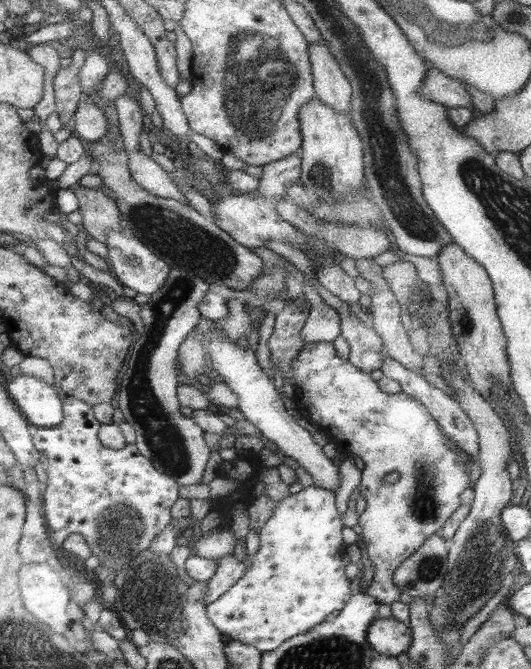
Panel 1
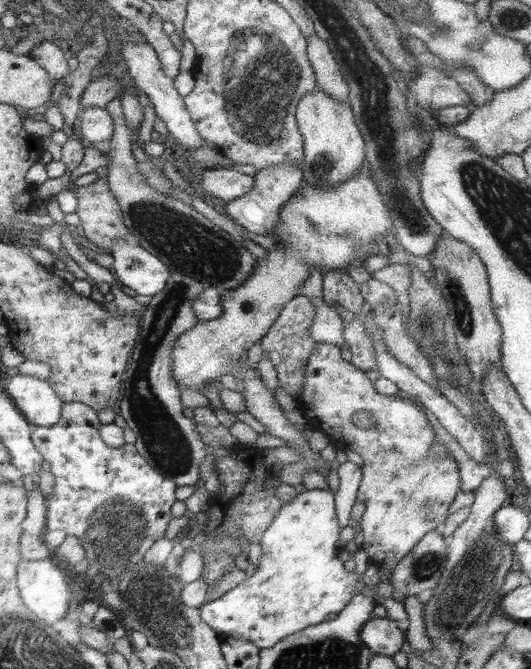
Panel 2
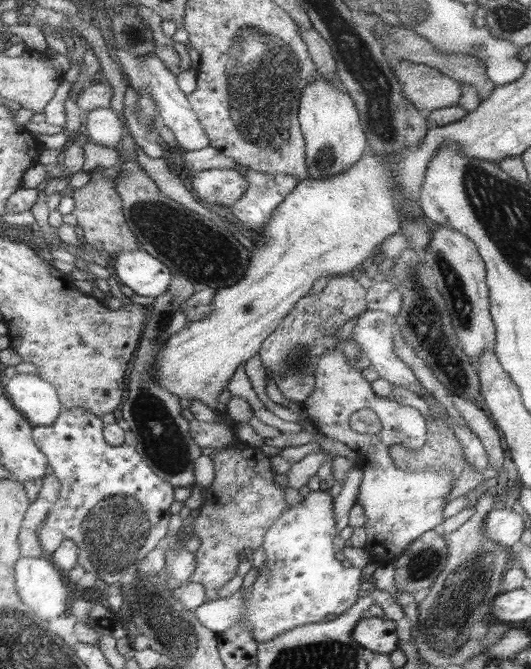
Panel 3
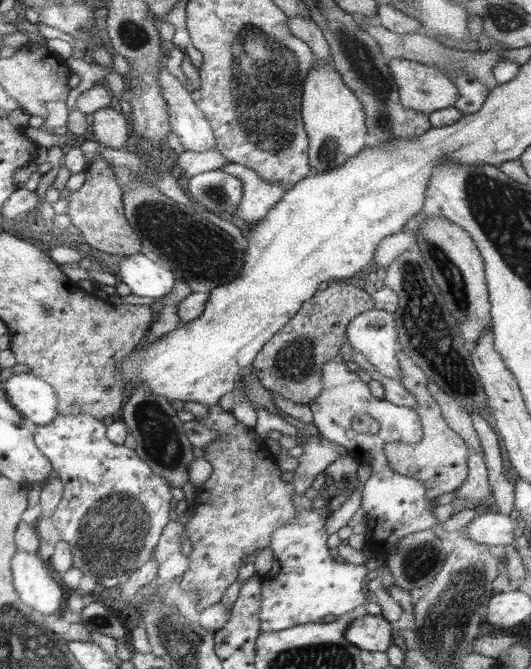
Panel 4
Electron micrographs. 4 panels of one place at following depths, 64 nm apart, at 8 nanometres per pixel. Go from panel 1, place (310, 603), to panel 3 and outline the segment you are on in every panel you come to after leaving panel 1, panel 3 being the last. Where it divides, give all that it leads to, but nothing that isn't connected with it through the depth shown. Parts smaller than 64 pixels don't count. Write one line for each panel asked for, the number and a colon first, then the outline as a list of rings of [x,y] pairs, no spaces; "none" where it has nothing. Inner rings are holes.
2: [[[305,490],[293,502],[285,502],[277,520],[263,536],[263,554],[257,562],[257,572],[243,580],[239,588],[227,592],[221,600],[203,604],[203,618],[213,626],[223,638],[239,638],[253,642],[259,650],[275,648],[281,640],[289,640],[307,628],[323,624],[329,614],[341,614],[357,596],[361,588],[359,576],[349,574],[345,568],[345,548],[343,548],[343,530],[337,516],[337,494],[331,490]]]
3: [[[321,488],[309,492],[297,506],[289,506],[265,536],[265,566],[259,572],[257,582],[231,598],[205,602],[197,608],[197,618],[217,634],[227,632],[237,624],[245,624],[261,646],[295,628],[321,624],[329,614],[339,618],[349,612],[349,608],[361,600],[365,586],[355,572],[341,564],[341,552],[335,546],[335,540],[341,536],[337,530],[335,502],[337,498]]]

